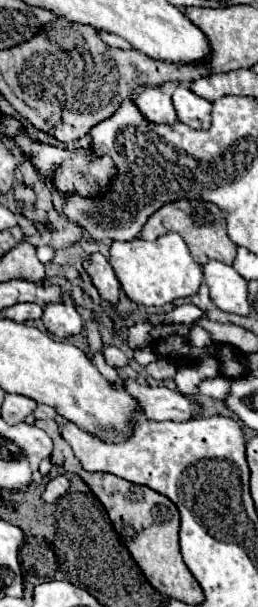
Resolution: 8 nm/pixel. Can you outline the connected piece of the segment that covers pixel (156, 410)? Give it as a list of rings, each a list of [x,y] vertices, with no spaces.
[[[126,378],[122,386],[138,402],[136,412],[146,416],[148,420],[184,422],[196,414],[196,400],[176,390],[170,390],[164,386],[158,386],[158,388],[142,386],[132,378]]]

